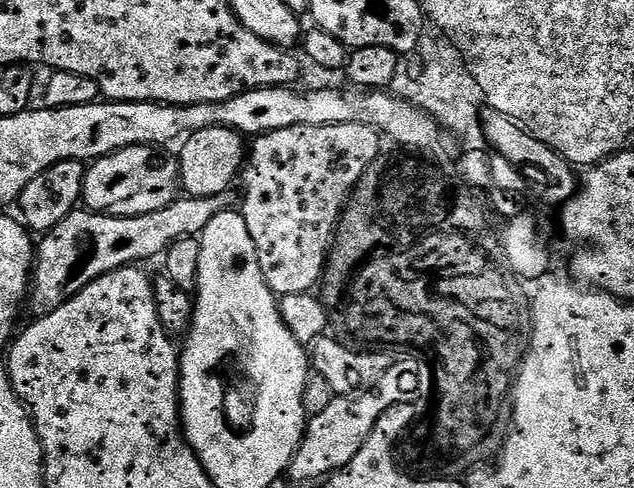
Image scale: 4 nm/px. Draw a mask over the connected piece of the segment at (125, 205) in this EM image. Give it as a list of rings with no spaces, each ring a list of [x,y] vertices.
[[[136,144],[110,156],[101,156],[86,167],[85,181],[81,198],[86,209],[92,212],[109,213],[113,216],[137,216],[151,214],[152,211],[163,210],[168,204],[178,199],[181,188],[181,166],[176,159],[168,156],[168,151],[157,146]]]

